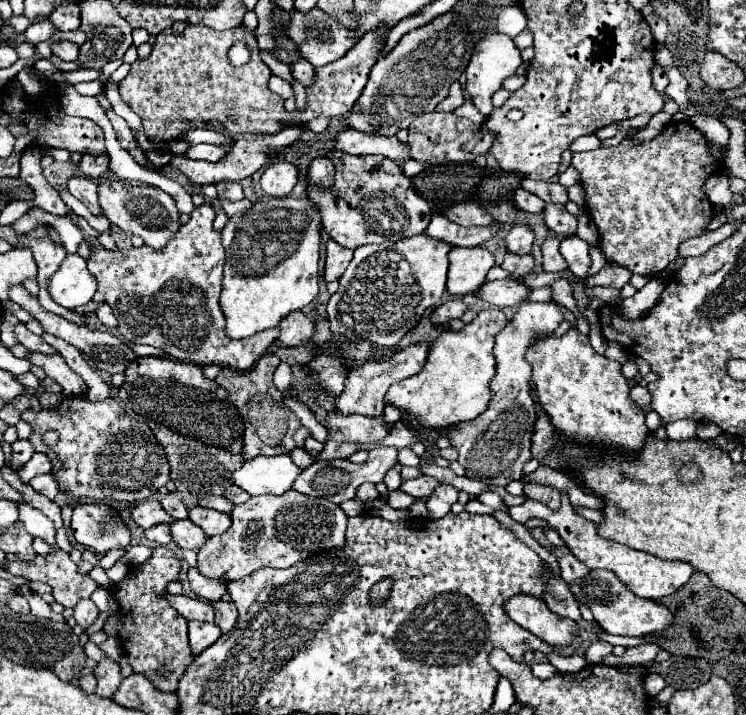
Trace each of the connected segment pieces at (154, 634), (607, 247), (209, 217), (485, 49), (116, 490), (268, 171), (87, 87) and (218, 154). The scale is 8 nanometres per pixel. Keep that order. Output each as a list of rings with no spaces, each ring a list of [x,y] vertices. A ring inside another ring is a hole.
[[[159,546],[153,548],[153,554],[147,562],[131,568],[127,576],[121,582],[111,584],[113,588],[109,590],[111,598],[119,604],[119,614],[123,618],[123,630],[119,632],[121,646],[129,656],[133,672],[145,674],[157,688],[163,688],[165,692],[177,690],[179,676],[193,662],[187,640],[187,620],[183,620],[183,616],[179,616],[179,612],[175,612],[165,598],[167,584],[179,580],[179,574],[181,562],[175,552]]]
[[[669,122],[657,138],[637,148],[631,148],[629,140],[623,140],[617,146],[601,146],[589,152],[575,152],[571,166],[581,174],[581,184],[587,192],[585,208],[599,232],[597,246],[603,250],[609,262],[619,264],[633,274],[653,276],[661,272],[679,256],[681,242],[705,234],[707,224],[713,218],[713,204],[703,194],[701,186],[707,176],[721,172],[721,164],[709,156],[707,140],[703,134],[687,122]]]
[[[205,202],[193,210],[191,220],[179,228],[165,250],[155,252],[149,246],[123,252],[91,248],[87,262],[127,342],[149,344],[171,358],[195,364],[227,364],[249,370],[277,340],[279,328],[275,326],[243,340],[225,336],[225,316],[219,308],[225,252],[219,232],[213,230],[213,220],[215,208],[211,202]]]
[[[487,32],[483,36],[483,40],[475,46],[473,50],[473,56],[471,56],[471,62],[465,70],[467,74],[467,84],[465,84],[465,90],[471,94],[471,102],[475,104],[475,108],[483,114],[483,116],[489,116],[491,110],[493,110],[493,104],[491,104],[491,96],[503,86],[503,80],[513,76],[517,72],[517,68],[523,64],[523,58],[521,58],[521,52],[519,48],[513,44],[511,38],[507,38],[505,34],[499,34],[499,32]]]
[[[65,398],[59,408],[55,410],[41,410],[35,414],[33,410],[27,410],[21,414],[25,422],[31,424],[33,432],[29,436],[35,452],[43,452],[49,456],[57,456],[63,462],[63,470],[59,474],[53,474],[55,480],[59,482],[59,490],[67,492],[69,496],[89,496],[93,500],[119,500],[119,502],[143,502],[149,500],[161,486],[167,486],[171,482],[171,466],[165,456],[165,450],[161,448],[159,440],[151,432],[151,428],[129,416],[121,408],[118,400],[107,398],[103,402],[89,402],[85,398]],[[47,430],[55,430],[59,434],[59,442],[55,446],[43,444],[43,434]]]
[[[273,162],[261,174],[261,190],[273,198],[285,198],[299,182],[299,168],[291,162]]]
[[[93,80],[93,82],[81,82],[81,84],[75,84],[75,90],[77,92],[89,92],[89,96],[97,96],[103,92],[103,84],[99,80]]]
[[[199,144],[199,146],[191,146],[185,156],[187,158],[201,158],[201,160],[209,160],[209,162],[217,162],[219,158],[223,158],[225,150],[223,146],[211,146],[211,144]]]

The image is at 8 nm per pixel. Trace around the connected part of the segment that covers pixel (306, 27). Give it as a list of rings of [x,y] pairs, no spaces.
[[[319,8],[309,10],[307,14],[301,14],[299,10],[295,10],[291,14],[291,22],[287,26],[287,36],[299,46],[299,52],[305,60],[309,60],[313,66],[323,66],[329,62],[335,62],[339,58],[345,56],[347,50],[351,50],[357,42],[355,32],[345,30],[339,22],[335,22],[333,18],[329,18],[325,12],[321,12]]]

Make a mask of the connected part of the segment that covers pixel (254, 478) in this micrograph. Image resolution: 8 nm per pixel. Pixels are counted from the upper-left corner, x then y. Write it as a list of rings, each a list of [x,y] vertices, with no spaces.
[[[259,456],[257,460],[245,462],[243,468],[231,474],[231,480],[251,496],[259,494],[283,494],[291,490],[301,468],[291,456]]]

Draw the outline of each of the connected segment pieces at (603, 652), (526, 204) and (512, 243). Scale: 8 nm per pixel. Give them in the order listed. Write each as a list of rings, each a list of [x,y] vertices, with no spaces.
[[[597,640],[597,642],[593,642],[591,646],[587,646],[587,650],[585,650],[583,656],[585,656],[585,660],[587,660],[589,664],[603,664],[603,658],[609,656],[611,650],[613,650],[613,646],[611,646],[609,642]]]
[[[525,188],[515,190],[515,204],[517,204],[517,208],[521,208],[523,212],[531,212],[531,214],[543,212],[543,206],[545,206],[545,202],[539,200],[539,196],[535,196],[533,192],[527,192]]]
[[[515,224],[505,236],[507,250],[515,252],[515,254],[529,254],[533,240],[535,240],[533,228],[527,226],[527,224]]]

